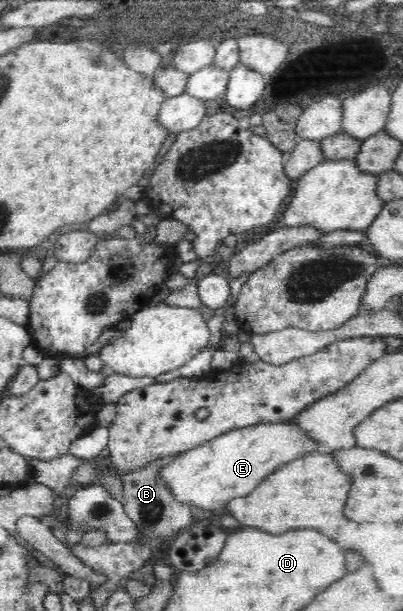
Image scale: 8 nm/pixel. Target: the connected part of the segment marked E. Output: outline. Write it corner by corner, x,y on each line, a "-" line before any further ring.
294,418
280,420
278,423
258,423
227,431
225,434
194,447
194,449
180,453
180,457
176,461
172,461
170,465
162,469
160,476
164,478
165,483
168,483
173,495
181,500
181,503
189,503
200,507
200,509
218,513
227,508
227,503
231,499
248,495
264,478
280,467
294,462
300,457
314,455
319,450
323,450
320,443
313,439
308,432
302,430
298,426
298,422
294,422

